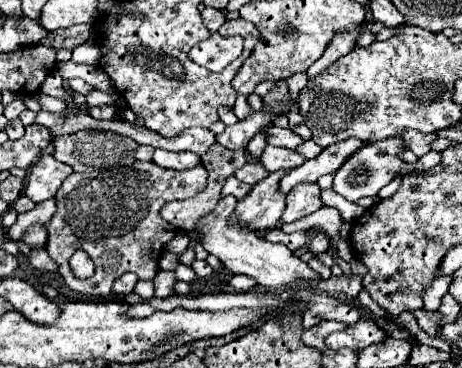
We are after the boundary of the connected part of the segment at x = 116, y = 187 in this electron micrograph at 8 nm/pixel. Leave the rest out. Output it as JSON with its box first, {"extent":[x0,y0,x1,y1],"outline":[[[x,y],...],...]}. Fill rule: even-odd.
{"extent":[46,162,208,298],"outline":[[[136,162],[134,168],[122,166],[116,170],[102,170],[102,172],[90,172],[90,174],[88,172],[86,174],[76,174],[76,172],[70,174],[56,192],[58,210],[46,226],[46,230],[48,230],[46,252],[58,264],[58,274],[64,278],[68,288],[82,294],[82,296],[100,298],[100,296],[110,296],[114,280],[126,272],[134,272],[140,280],[154,280],[154,276],[160,270],[158,258],[164,252],[164,246],[176,234],[180,234],[178,228],[174,228],[172,224],[168,224],[166,220],[160,218],[158,210],[164,202],[178,200],[178,198],[192,198],[198,192],[202,192],[206,188],[206,176],[208,176],[208,172],[202,166],[196,166],[190,170],[166,170],[154,162]],[[76,248],[84,248],[84,252],[92,258],[92,262],[96,266],[96,272],[92,278],[80,280],[70,272],[68,258],[74,254]]]}

